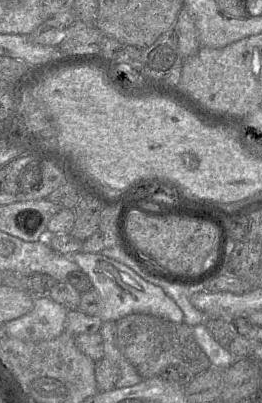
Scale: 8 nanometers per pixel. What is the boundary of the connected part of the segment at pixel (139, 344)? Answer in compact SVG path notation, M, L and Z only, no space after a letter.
M130 314L115 321L117 348L143 379L158 376L169 366L181 366L193 375L210 369L211 362L197 343L193 327L149 314Z

